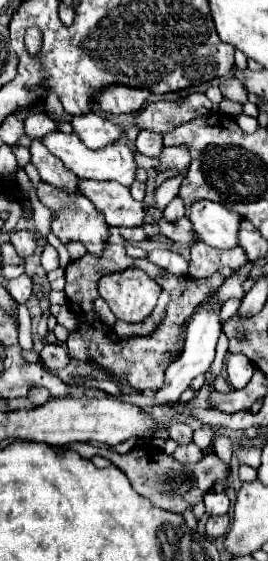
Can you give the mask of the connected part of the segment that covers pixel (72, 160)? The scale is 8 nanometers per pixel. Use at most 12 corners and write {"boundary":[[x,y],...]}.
{"boundary":[[48,132],[42,144],[84,180],[130,186],[126,144],[86,148],[76,134]]}

